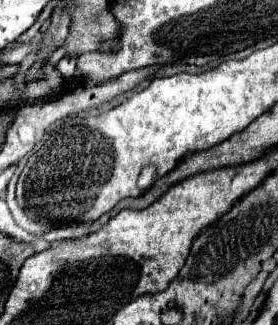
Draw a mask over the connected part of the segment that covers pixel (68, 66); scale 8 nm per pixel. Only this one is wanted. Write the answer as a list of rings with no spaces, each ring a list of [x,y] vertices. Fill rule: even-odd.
[[[66,55],[66,57],[58,63],[58,71],[60,71],[66,79],[70,79],[70,77],[74,75],[74,71],[76,71],[76,57],[78,57],[78,55]]]

